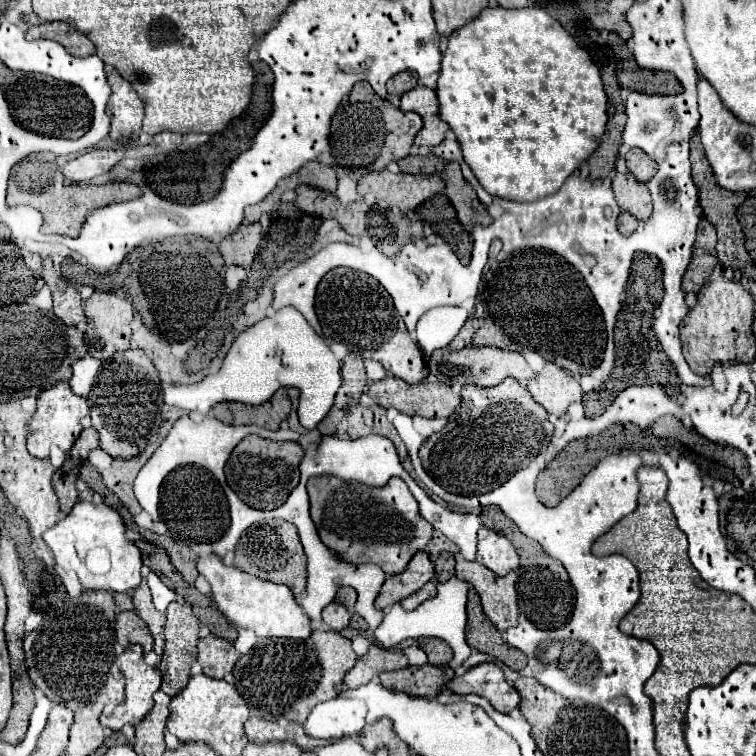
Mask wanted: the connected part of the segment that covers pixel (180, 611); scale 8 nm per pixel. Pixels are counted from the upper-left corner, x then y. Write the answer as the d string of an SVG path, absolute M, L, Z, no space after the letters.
M173 602L167 608L167 624L165 624L165 652L161 658L161 674L163 674L163 684L161 690L167 696L177 696L177 692L181 692L181 688L185 688L185 684L189 682L189 670L191 664L197 658L197 642L199 642L199 620L193 614L193 608L185 602Z

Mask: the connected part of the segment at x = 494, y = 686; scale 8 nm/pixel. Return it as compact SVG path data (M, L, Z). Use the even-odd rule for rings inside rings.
M491 662L479 664L467 670L463 676L455 676L451 682L447 682L447 688L455 694L479 694L503 714L509 714L519 706L517 690L507 684L503 670Z

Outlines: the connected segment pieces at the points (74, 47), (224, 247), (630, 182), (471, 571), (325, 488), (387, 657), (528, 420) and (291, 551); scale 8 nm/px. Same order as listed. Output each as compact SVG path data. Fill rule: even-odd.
M47 22L41 26L31 26L27 30L27 36L31 40L35 40L35 38L57 40L77 58L85 58L85 56L91 56L95 52L93 42L85 34L81 34L79 30L75 30L73 26L69 26L65 22Z
M241 224L235 234L227 236L221 242L219 252L227 266L247 268L253 264L259 242L261 242L261 226L259 224L249 224L249 226Z
M629 172L613 178L613 192L623 212L629 212L639 222L645 222L653 212L653 202L647 184L637 182Z
M457 562L457 578L473 584L481 598L481 606L485 616L497 626L497 630L505 632L513 626L517 626L517 592L515 592L515 580L517 574L511 572L503 578L497 578L489 568L481 566L479 562Z
M337 476L311 478L307 482L311 516L321 540L353 564L375 562L389 576L405 570L413 554L425 550L433 538L433 528L419 514L419 504L401 478L391 478L385 486L373 488L361 482L345 482Z
M373 644L369 648L369 652L365 656L357 658L355 666L347 672L345 686L357 688L357 686L371 682L381 672L399 670L399 668L405 668L405 666L409 666L409 664L407 664L407 656L401 650L387 650L387 648Z
M507 378L495 388L481 388L481 386L463 386L461 390L461 406L455 418L449 418L449 422L443 426L441 432L435 432L425 440L425 444L419 450L419 458L427 470L427 474L447 492L463 494L463 496L475 496L485 494L497 488L499 484L505 484L517 468L529 468L533 460L545 460L547 446L551 442L551 424L549 416L545 418L545 410L533 400L531 392L521 386L515 378Z
M271 522L265 526L249 528L235 552L235 566L255 578L263 578L269 582L279 582L291 588L291 592L297 596L305 590L305 552L297 534L297 528L289 522Z

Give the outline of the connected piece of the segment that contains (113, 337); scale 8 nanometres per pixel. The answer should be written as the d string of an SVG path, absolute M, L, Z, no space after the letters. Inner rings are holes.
M93 292L93 296L87 302L91 302L91 300L93 300L95 308L85 308L85 316L89 322L87 332L85 332L85 344L93 358L109 360L109 358L113 358L115 352L129 348L131 320L135 316L135 308L133 308L131 300L127 300L125 296L119 296L115 292ZM127 304L131 304L131 308L127 308Z

